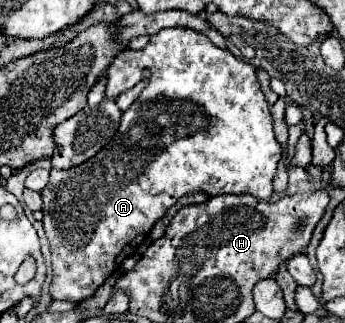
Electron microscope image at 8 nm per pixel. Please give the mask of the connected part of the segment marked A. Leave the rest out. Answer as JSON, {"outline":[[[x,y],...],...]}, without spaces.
{"outline":[[[164,29],[150,37],[144,49],[124,49],[124,53],[114,59],[108,67],[106,99],[116,101],[120,93],[132,89],[142,79],[142,69],[150,69],[150,83],[134,105],[122,113],[114,137],[116,153],[100,151],[90,161],[72,169],[52,169],[50,183],[42,191],[42,225],[52,249],[52,299],[72,303],[90,299],[106,277],[118,271],[122,261],[130,255],[128,249],[138,249],[138,241],[144,243],[156,221],[186,193],[254,195],[258,201],[270,201],[272,197],[272,179],[284,149],[274,135],[272,115],[250,63],[238,59],[228,49],[216,47],[206,35],[192,29]]]}

